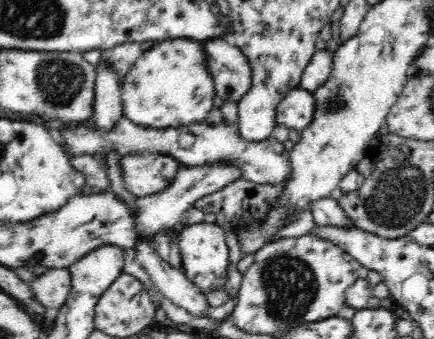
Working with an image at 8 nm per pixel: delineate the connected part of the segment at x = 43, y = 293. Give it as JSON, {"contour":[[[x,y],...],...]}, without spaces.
{"contour":[[[47,268],[35,280],[29,282],[33,297],[44,307],[60,309],[71,290],[68,268]]]}

